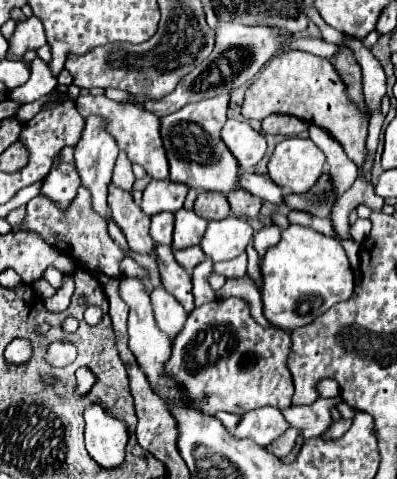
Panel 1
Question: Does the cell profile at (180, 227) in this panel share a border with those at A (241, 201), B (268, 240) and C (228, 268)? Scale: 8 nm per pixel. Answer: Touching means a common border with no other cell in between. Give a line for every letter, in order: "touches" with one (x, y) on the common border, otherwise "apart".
A: apart
B: apart
C: apart

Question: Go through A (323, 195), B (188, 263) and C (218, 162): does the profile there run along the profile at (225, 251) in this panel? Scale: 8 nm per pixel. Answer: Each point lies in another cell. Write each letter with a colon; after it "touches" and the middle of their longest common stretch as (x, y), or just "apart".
A: apart
B: touches (203, 250)
C: apart

